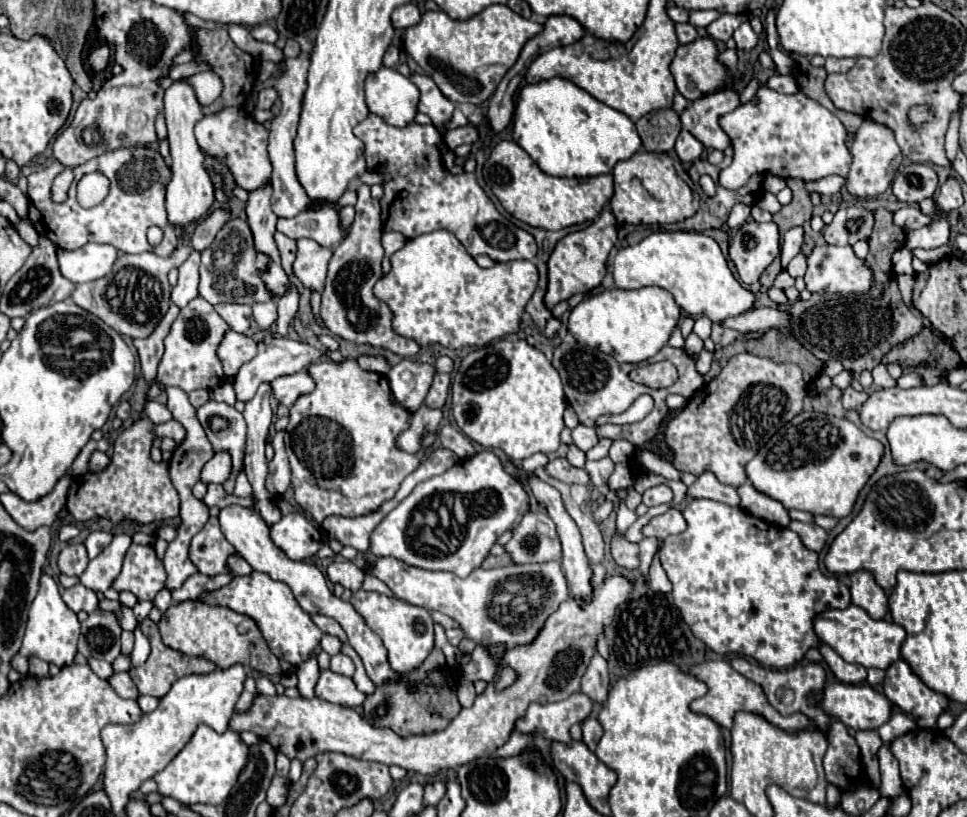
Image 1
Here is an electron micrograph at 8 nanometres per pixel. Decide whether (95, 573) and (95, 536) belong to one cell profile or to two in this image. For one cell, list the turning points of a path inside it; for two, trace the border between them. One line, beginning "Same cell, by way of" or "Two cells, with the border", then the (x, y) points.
Two cells, with the border (90, 559), (94, 559), (94, 557), (97, 557), (112, 542), (113, 533)

